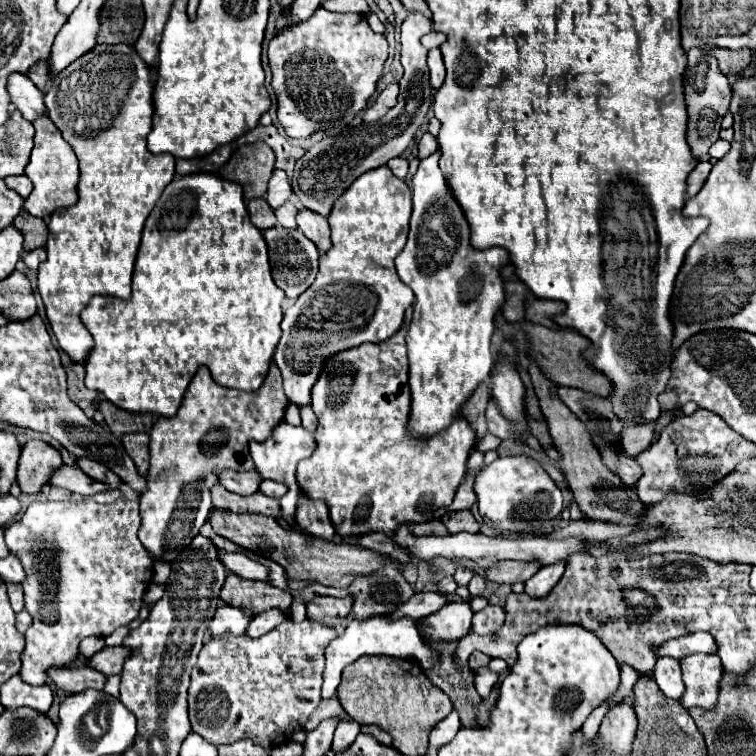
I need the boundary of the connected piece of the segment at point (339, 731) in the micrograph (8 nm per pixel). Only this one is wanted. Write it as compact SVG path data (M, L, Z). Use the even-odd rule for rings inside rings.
M342 721L338 727L336 727L336 733L334 733L334 741L332 741L332 749L334 751L340 751L344 747L348 747L356 735L360 733L360 725L356 721Z

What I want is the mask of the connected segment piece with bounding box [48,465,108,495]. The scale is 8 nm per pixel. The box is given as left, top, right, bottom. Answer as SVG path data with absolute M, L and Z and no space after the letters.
M62 465L58 469L52 471L48 485L52 487L62 487L74 493L82 493L82 495L92 495L96 491L104 491L108 487L104 487L104 483L98 483L94 479L90 479L88 475L84 475L84 471L80 471L80 467L70 467L70 465Z

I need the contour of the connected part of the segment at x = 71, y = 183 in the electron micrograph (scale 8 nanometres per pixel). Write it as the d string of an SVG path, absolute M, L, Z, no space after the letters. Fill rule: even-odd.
M42 113L34 121L34 129L36 129L34 149L32 149L32 155L30 155L30 163L26 167L26 177L32 181L34 191L24 201L24 209L34 217L44 219L44 217L52 215L56 209L70 207L78 201L76 185L78 185L78 179L80 179L80 169L78 169L78 159L76 159L72 147L68 143L64 143L62 133L52 123L48 113Z

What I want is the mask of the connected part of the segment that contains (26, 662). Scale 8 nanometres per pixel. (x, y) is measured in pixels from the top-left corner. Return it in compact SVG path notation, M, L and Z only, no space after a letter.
M118 497L110 505L100 505L92 499L82 501L36 501L30 503L20 521L4 531L6 545L12 555L18 555L26 577L22 581L26 611L32 615L32 625L26 631L26 649L22 653L20 677L30 685L48 683L46 669L70 665L78 657L78 643L84 637L108 637L120 625L132 623L142 605L144 593L152 581L152 557L138 539L140 529L140 497L134 501Z

